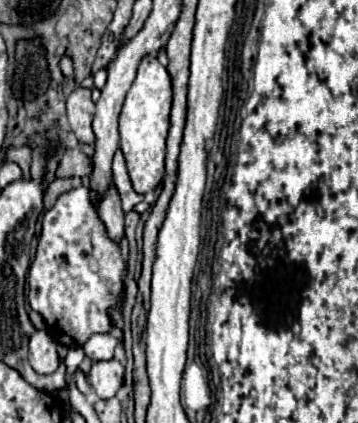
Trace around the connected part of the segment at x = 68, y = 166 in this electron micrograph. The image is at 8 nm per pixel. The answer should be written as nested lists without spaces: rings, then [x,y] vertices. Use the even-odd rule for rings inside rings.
[[[78,144],[76,148],[68,148],[58,170],[56,176],[58,178],[72,178],[72,176],[90,176],[90,154],[92,154],[92,146],[88,144]]]

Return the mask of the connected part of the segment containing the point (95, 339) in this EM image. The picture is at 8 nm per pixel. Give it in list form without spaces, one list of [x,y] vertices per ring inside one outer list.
[[[112,332],[106,334],[94,334],[86,344],[82,344],[82,350],[86,356],[96,360],[110,360],[114,356],[114,348],[118,344],[118,338]]]

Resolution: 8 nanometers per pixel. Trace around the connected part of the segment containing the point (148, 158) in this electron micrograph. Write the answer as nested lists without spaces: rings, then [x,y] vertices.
[[[144,56],[120,112],[120,148],[126,158],[132,186],[138,194],[156,190],[156,186],[162,182],[166,136],[170,130],[170,106],[172,88],[166,68],[154,56]]]

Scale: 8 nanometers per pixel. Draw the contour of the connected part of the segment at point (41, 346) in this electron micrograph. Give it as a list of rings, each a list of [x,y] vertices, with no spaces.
[[[36,330],[30,338],[30,364],[38,374],[52,374],[58,370],[60,360],[56,354],[56,340],[48,330]]]

